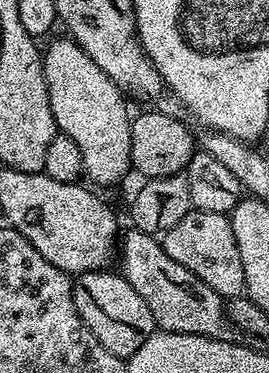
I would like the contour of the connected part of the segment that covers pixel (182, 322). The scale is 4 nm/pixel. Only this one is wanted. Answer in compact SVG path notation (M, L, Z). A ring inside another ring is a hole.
M128 230L125 236L123 233L118 244L118 264L119 260L119 271L150 306L150 314L154 314L159 331L209 336L211 340L236 342L241 339L240 329L228 321L225 297L210 290L210 286L186 270L182 262L174 262L174 258L164 252L164 245L157 237L135 230Z

